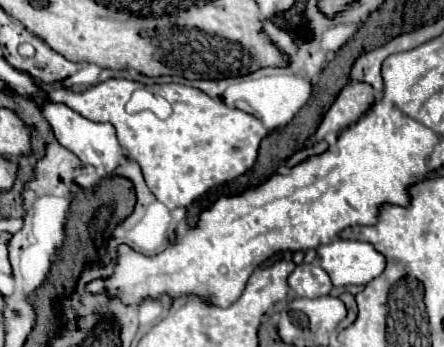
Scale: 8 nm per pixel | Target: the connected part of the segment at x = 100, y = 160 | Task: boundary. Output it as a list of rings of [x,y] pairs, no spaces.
[[[41,96],[41,100],[33,100],[37,104],[37,108],[41,110],[43,118],[51,124],[53,134],[57,138],[57,142],[61,146],[65,146],[67,150],[71,150],[81,162],[91,164],[95,168],[103,166],[105,172],[113,172],[115,166],[119,166],[125,160],[125,152],[119,146],[117,138],[115,138],[115,128],[111,124],[97,124],[91,122],[87,118],[83,118],[81,114],[77,114],[75,110],[71,110],[65,104],[49,104],[49,100],[45,100],[45,96]]]

